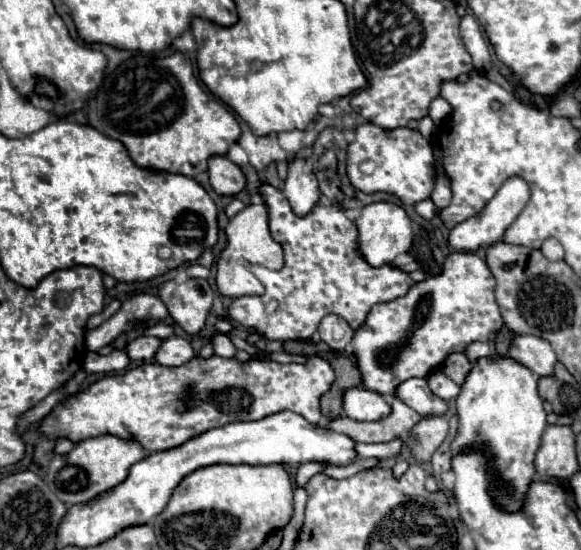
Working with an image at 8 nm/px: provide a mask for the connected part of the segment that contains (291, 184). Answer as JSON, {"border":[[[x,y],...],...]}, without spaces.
{"border":[[[295,157],[289,161],[289,175],[285,179],[283,193],[287,195],[293,211],[297,215],[305,215],[311,211],[311,207],[319,201],[319,187],[317,187],[317,177],[313,171],[305,173],[305,159]]]}

